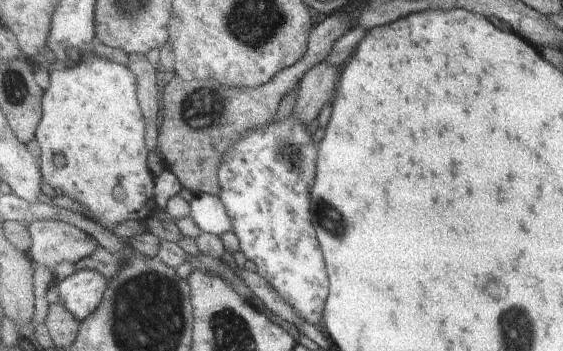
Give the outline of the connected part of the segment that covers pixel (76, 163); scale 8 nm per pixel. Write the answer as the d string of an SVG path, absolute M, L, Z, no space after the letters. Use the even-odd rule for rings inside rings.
M91 54L91 62L84 64L82 58L73 64L72 67L56 63L50 69L50 84L45 91L43 98L43 120L40 121L39 128L36 131L36 140L39 144L39 162L44 182L48 183L57 194L70 198L73 202L78 203L83 209L86 218L96 221L104 228L114 230L126 220L145 220L144 213L148 211L148 206L156 207L155 203L155 176L148 168L148 151L150 146L147 140L147 119L143 113L140 102L138 102L138 82L137 76L126 65L117 64L110 60L103 60Z

